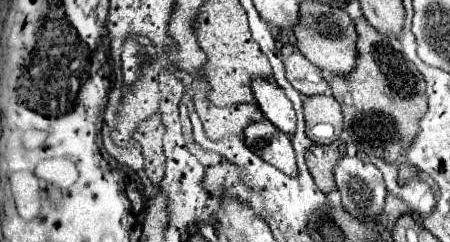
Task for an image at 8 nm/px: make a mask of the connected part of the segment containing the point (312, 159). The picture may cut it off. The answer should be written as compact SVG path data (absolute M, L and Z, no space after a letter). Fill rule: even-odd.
M338 141L330 143L330 145L312 145L306 149L304 153L306 157L306 165L310 169L310 175L314 179L314 183L318 185L320 191L330 191L336 187L334 179L332 179L332 167L336 165L336 159L340 159L340 149L338 149Z

